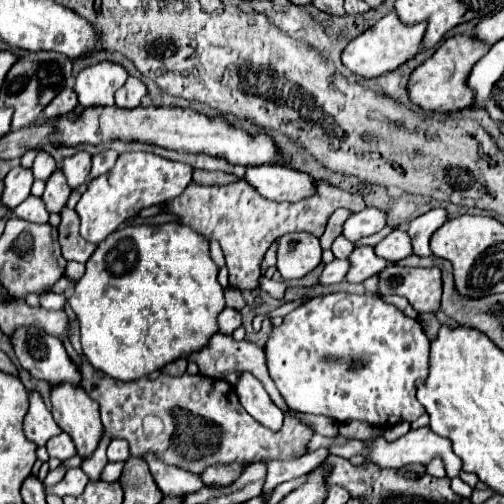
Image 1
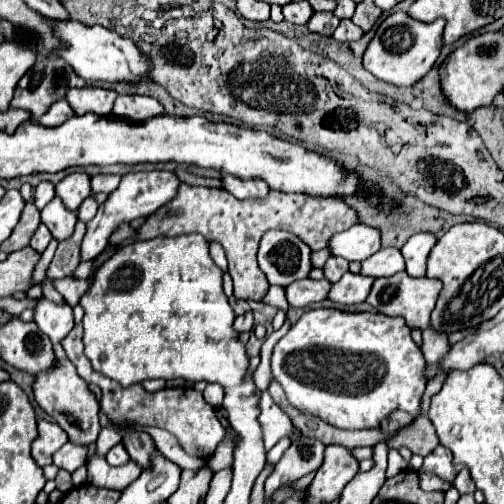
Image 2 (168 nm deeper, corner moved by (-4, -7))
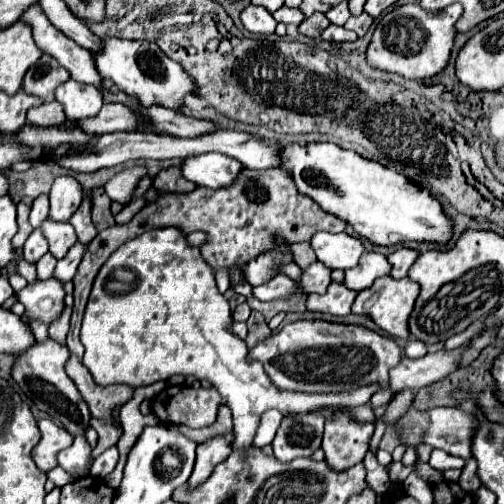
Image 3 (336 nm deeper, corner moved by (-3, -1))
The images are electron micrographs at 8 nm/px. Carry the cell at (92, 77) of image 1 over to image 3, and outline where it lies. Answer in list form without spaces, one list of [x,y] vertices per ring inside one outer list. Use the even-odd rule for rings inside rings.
[[[65,81],[55,89],[55,101],[63,105],[67,121],[79,121],[87,117],[95,117],[103,107],[103,97],[95,93],[89,85],[79,85],[77,81]]]

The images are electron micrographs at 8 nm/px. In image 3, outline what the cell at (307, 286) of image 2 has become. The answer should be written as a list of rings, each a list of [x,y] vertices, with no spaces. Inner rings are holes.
[[[277,275],[271,281],[263,283],[261,287],[253,287],[253,297],[259,301],[273,301],[273,299],[287,299],[299,293],[297,283],[287,275]]]

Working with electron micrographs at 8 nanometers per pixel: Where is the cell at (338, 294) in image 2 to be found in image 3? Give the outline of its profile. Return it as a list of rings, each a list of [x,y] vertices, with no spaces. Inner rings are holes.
[[[331,283],[325,295],[307,295],[305,307],[311,313],[329,313],[335,317],[343,317],[349,315],[355,297],[357,293],[343,289],[343,283]]]

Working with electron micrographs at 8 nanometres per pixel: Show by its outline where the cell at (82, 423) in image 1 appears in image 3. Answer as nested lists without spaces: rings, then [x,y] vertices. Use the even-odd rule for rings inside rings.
[[[45,339],[33,343],[29,349],[25,349],[11,367],[13,381],[21,387],[21,391],[33,399],[33,403],[45,411],[51,419],[55,419],[59,425],[63,425],[71,435],[83,435],[89,427],[91,413],[87,409],[87,403],[83,401],[81,393],[75,389],[75,383],[67,377],[63,365],[67,363],[69,349],[65,345],[59,345],[57,341]]]

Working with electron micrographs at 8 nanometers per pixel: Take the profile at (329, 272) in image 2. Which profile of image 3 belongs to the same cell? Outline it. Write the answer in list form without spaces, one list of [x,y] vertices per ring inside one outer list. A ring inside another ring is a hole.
[[[315,261],[307,269],[303,269],[301,277],[297,279],[297,287],[301,289],[303,295],[325,293],[329,283],[331,283],[331,269],[323,269],[323,265],[319,265],[319,261]]]

